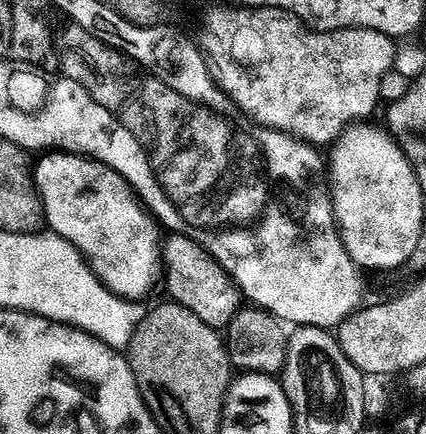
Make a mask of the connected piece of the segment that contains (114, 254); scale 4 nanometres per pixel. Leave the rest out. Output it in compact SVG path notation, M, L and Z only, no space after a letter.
M55 149L49 150L47 153L41 154L40 159L35 160L34 163L34 178L36 181L36 191L40 195L40 205L44 209L43 222L49 223L51 230L55 234L60 235L66 241L70 241L74 244L80 252L84 255L84 258L88 260L88 263L92 267L92 271L102 280L110 290L116 295L123 295L125 297L140 297L136 295L144 295L148 291L148 286L151 285L152 279L148 275L144 275L144 227L153 226L154 220L146 210L143 203L136 198L135 191L132 190L130 184L125 181L114 169L110 169L105 163L100 163L97 159L90 159L87 155L71 155L69 151L58 151Z

